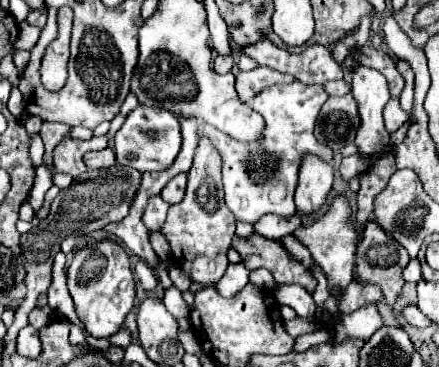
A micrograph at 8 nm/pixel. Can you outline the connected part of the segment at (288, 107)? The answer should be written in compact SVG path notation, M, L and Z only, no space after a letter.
M299 80L295 84L285 86L271 86L265 92L259 92L253 98L251 108L259 112L265 120L265 128L255 142L239 142L219 132L207 122L199 122L199 138L209 138L211 144L223 158L223 186L225 186L225 200L231 212L239 222L255 224L265 214L277 214L281 218L295 216L295 202L293 194L297 188L299 164L305 154L315 154L323 162L333 162L333 150L319 144L313 136L315 120L323 102L327 100L327 92L323 86L307 86Z

